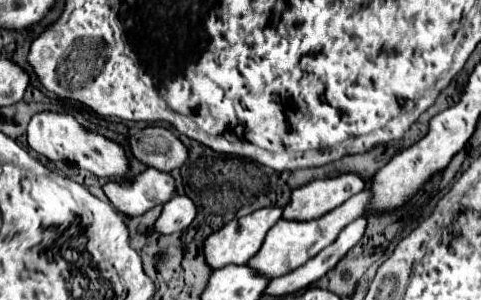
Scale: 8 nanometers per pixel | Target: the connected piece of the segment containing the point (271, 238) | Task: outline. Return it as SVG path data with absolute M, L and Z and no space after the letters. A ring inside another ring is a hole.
M366 182L366 188L356 194L354 198L350 198L348 202L344 202L342 206L334 208L330 214L324 214L322 218L316 218L316 220L310 220L310 222L288 222L288 220L278 220L278 224L266 234L266 240L262 244L262 248L246 262L248 268L252 268L258 276L264 276L264 278L278 278L278 276L284 276L288 272L292 272L294 268L306 264L310 258L314 258L320 250L324 250L326 246L330 246L340 230L354 222L356 218L360 218L366 210L366 204L370 200L370 190L368 190L368 182Z

